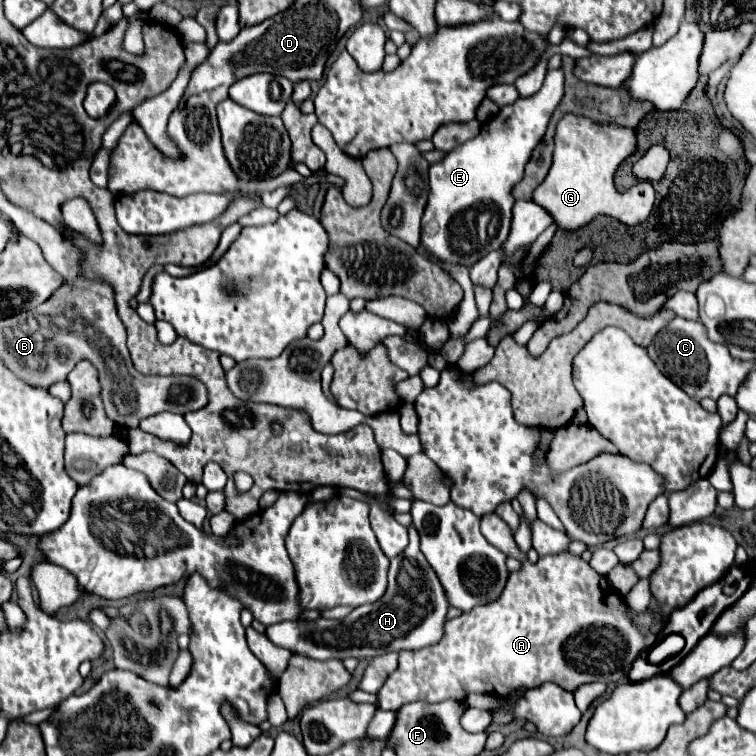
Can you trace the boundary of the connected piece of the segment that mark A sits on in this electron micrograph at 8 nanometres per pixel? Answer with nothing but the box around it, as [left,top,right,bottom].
[376,513,648,711]

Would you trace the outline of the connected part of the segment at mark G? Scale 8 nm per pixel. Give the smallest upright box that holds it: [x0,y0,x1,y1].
[532,115,654,233]

